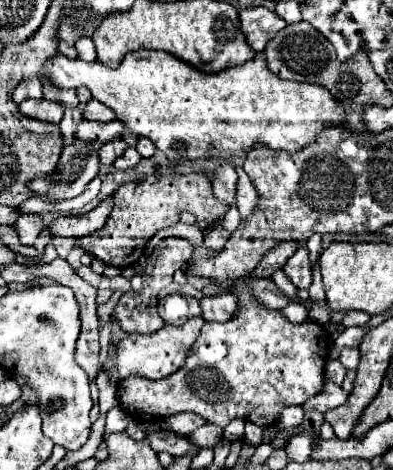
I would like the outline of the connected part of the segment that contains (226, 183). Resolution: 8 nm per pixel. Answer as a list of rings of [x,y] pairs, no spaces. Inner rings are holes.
[[[224,163],[216,169],[214,173],[214,179],[212,179],[212,189],[214,189],[214,195],[228,203],[228,205],[234,205],[234,195],[236,195],[236,171],[230,163]]]

